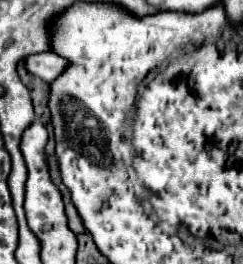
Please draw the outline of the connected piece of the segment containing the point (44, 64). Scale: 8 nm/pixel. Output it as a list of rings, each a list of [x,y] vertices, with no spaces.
[[[44,51],[44,53],[36,53],[36,55],[26,57],[28,73],[40,77],[46,83],[56,79],[56,75],[60,75],[60,71],[64,71],[64,67],[66,67],[66,59],[60,59],[52,51]]]

